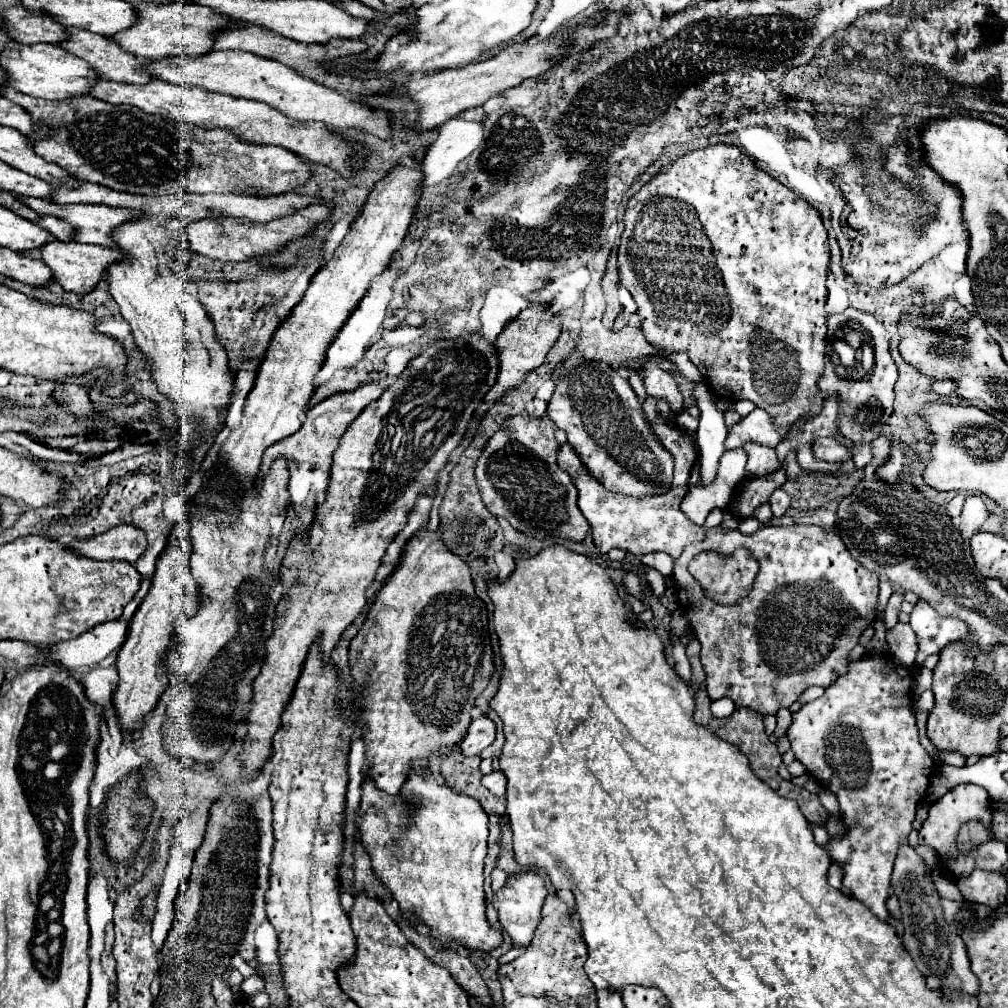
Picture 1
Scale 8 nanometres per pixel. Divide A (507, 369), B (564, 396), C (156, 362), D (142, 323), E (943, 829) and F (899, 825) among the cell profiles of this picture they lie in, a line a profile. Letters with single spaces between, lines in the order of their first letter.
A
B
C D
E
F

